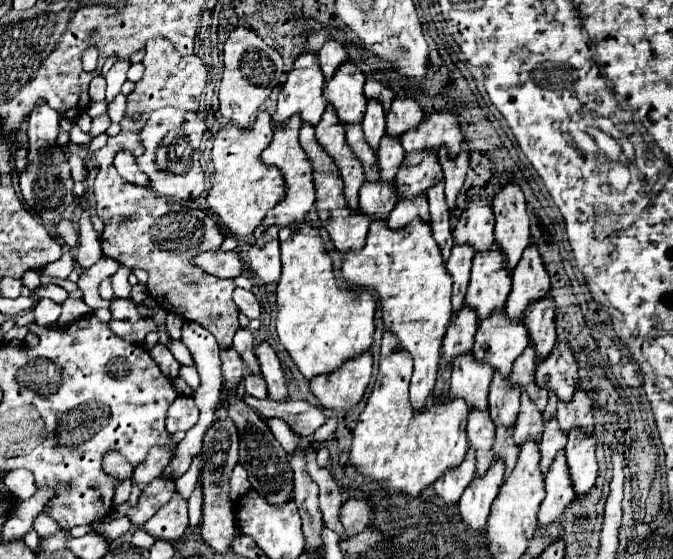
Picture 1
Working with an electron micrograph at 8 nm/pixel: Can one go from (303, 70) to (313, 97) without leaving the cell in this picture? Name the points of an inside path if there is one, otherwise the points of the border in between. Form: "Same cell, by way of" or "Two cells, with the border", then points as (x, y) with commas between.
Same cell, by way of (304, 86)

